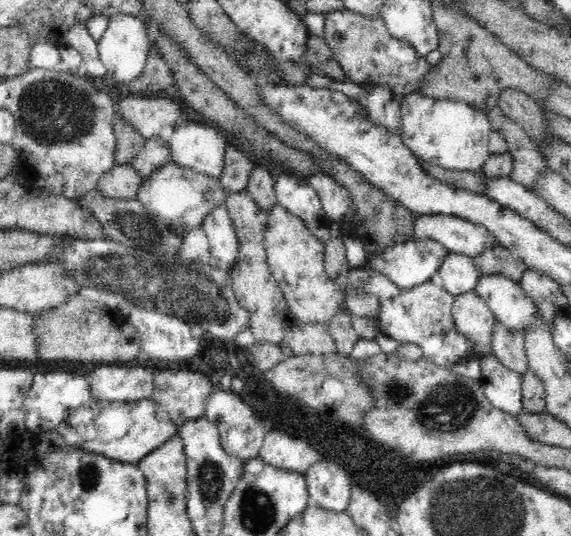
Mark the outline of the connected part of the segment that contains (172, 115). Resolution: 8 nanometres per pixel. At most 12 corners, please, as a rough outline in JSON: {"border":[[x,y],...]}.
{"border":[[129,97],[121,121],[145,139],[181,117],[177,101]]}

